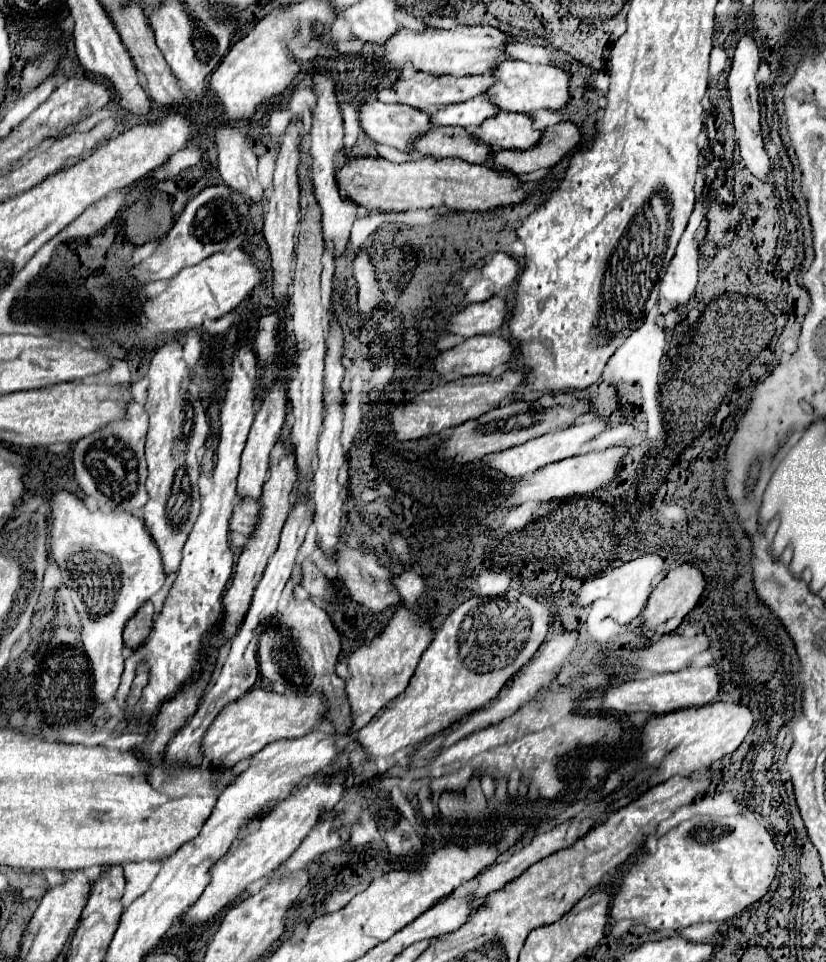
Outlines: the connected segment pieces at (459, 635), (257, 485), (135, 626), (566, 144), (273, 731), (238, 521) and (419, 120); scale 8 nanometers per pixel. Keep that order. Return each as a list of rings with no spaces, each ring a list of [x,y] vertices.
[[[509,589],[497,597],[467,599],[435,633],[403,697],[399,695],[383,707],[355,737],[375,759],[419,745],[445,731],[499,695],[507,681],[535,655],[547,637],[549,625],[549,607],[539,597],[519,589]]]
[[[275,383],[275,387],[269,387],[261,399],[259,413],[255,415],[255,423],[249,431],[249,439],[247,439],[247,445],[241,455],[241,471],[237,477],[237,495],[241,499],[245,499],[245,497],[261,499],[263,483],[267,481],[267,473],[269,473],[269,453],[281,435],[281,425],[285,419],[285,403],[287,403],[285,383]]]
[[[147,601],[127,623],[125,631],[123,631],[123,639],[125,639],[125,645],[133,651],[137,651],[151,635],[153,631],[153,617],[155,617],[155,611],[153,611],[153,603]]]
[[[573,121],[555,123],[543,131],[543,139],[533,149],[527,151],[495,149],[493,169],[509,169],[517,175],[525,175],[541,167],[551,169],[561,159],[565,159],[573,149],[577,149],[581,143],[583,143],[583,133]]]
[[[251,689],[247,695],[225,707],[209,727],[203,737],[205,759],[209,759],[213,767],[233,767],[235,763],[253,757],[275,739],[307,735],[307,731],[313,731],[313,727],[325,719],[327,711],[329,707],[319,691],[307,691],[303,695],[293,691],[275,693],[267,689]]]
[[[237,499],[237,505],[231,517],[231,529],[243,533],[245,537],[251,537],[255,533],[257,521],[261,519],[261,509],[263,509],[261,503],[239,503]]]
[[[365,103],[359,113],[365,133],[377,144],[411,153],[415,139],[433,129],[431,115],[401,103]]]

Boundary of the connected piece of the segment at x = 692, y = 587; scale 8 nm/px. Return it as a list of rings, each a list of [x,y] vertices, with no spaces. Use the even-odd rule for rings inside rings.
[[[683,563],[677,569],[669,571],[649,597],[647,611],[645,611],[645,635],[649,635],[649,631],[671,633],[673,629],[677,629],[683,617],[695,607],[695,603],[703,595],[703,589],[705,589],[705,577],[693,563]]]

